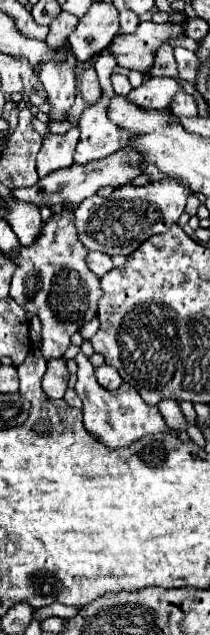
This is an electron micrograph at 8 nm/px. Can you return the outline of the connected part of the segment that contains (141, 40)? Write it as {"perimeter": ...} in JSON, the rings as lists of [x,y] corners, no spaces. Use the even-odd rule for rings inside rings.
{"perimeter":[[[153,21],[139,23],[135,33],[119,33],[111,41],[111,55],[119,67],[147,73],[159,45],[175,37],[183,37],[183,25],[157,25]]]}

